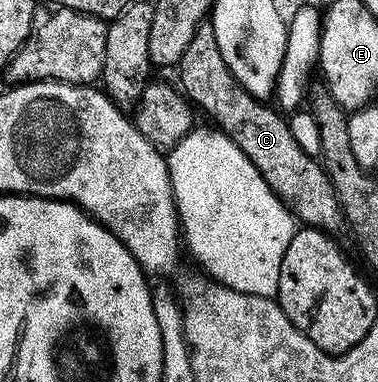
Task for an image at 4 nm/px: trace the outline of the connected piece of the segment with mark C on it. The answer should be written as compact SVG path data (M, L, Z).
M210 21L200 23L197 33L193 33L193 41L189 41L181 57L177 74L179 74L178 86L182 94L196 108L199 106L209 118L213 119L218 130L229 136L237 145L237 149L241 149L241 153L245 153L245 157L253 161L253 165L261 173L271 192L287 206L288 211L300 224L316 227L319 231L328 233L335 233L339 226L341 228L344 226L343 211L339 208L335 190L323 169L322 162L316 156L305 153L301 145L297 145L297 140L293 138L291 132L290 122L274 106L266 107L268 104L264 100L253 97L239 84L237 77L233 77L229 65L225 65L225 57L221 57L221 45L217 45L217 28Z

